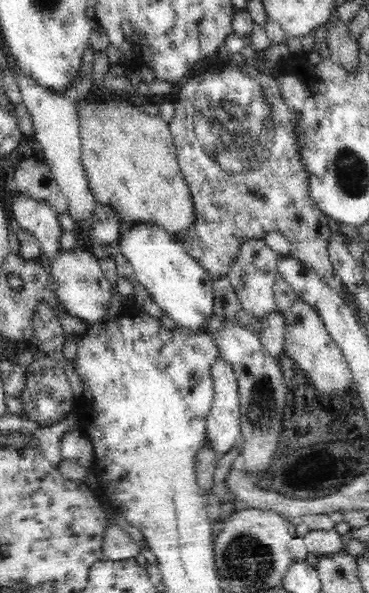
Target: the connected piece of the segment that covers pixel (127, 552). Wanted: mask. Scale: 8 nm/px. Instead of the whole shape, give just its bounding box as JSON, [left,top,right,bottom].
[101,523,141,560]

